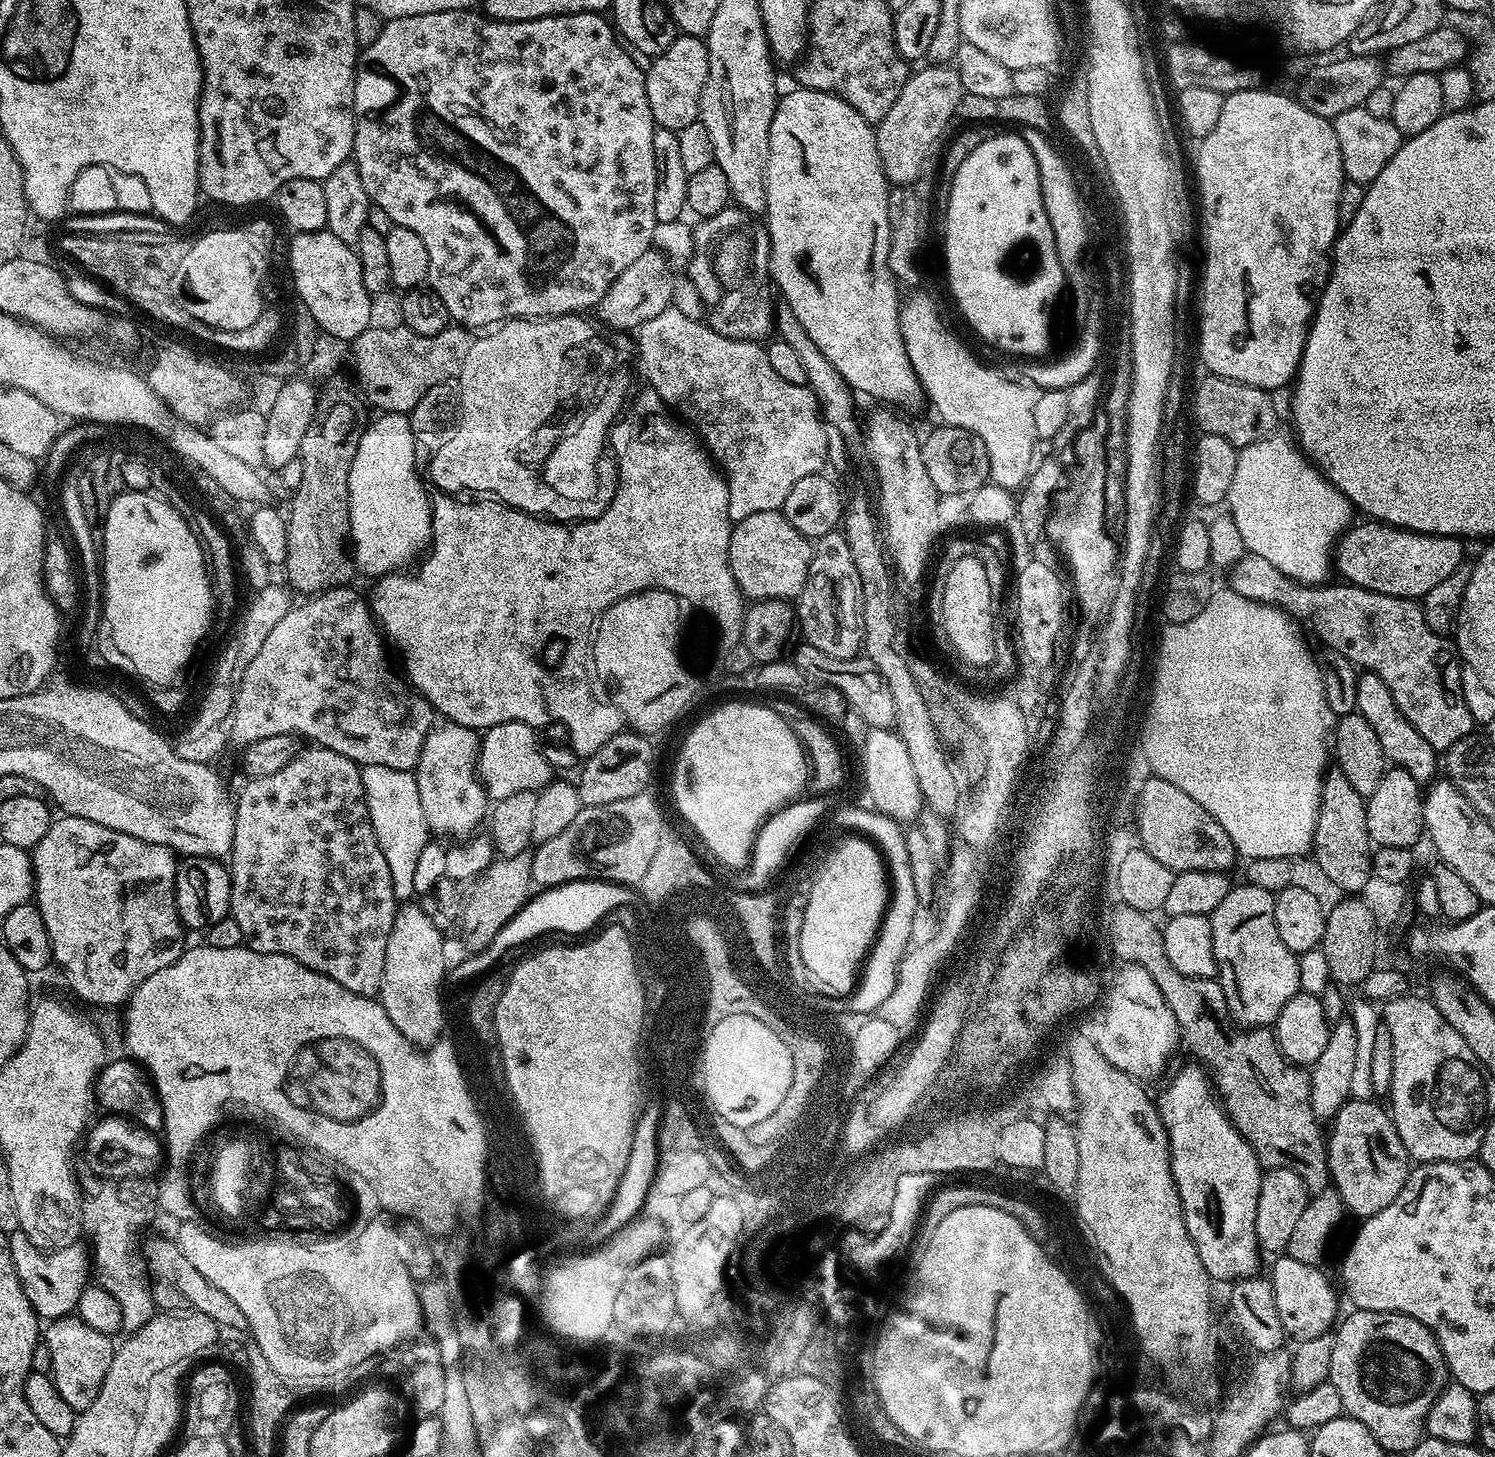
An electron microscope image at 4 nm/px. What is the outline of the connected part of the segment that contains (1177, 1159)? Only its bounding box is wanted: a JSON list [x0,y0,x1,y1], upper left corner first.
[1154,1063,1262,1282]

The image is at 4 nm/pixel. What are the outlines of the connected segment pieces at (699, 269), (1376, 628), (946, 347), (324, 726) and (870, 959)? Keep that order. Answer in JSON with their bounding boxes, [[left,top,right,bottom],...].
[[690,206,774,342],[1227,551,1474,753],[900,294,1041,490],[230,586,434,772],[831,804,920,1014]]

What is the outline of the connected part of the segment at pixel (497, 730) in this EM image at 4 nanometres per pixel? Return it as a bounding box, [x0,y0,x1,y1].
[478,720,554,801]

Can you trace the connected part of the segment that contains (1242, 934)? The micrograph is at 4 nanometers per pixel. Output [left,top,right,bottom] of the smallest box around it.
[1210,882,1301,1028]

